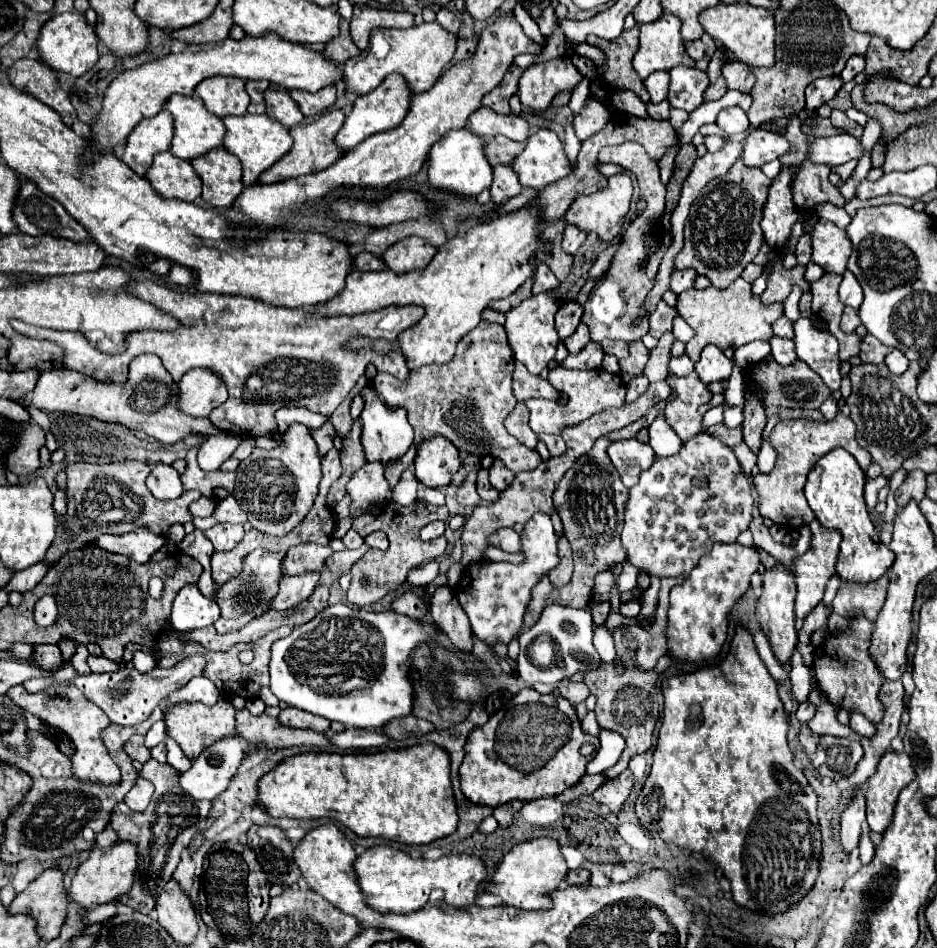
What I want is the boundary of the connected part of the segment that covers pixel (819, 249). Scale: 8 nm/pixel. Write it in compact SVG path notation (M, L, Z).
M819 220L811 232L813 240L813 262L825 272L843 274L847 270L847 260L851 256L851 242L847 234L833 222Z

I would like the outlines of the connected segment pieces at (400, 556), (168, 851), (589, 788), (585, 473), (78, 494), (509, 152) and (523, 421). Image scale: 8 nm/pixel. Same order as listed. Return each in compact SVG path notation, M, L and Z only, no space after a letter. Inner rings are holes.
M423 500L411 504L411 506L399 506L395 502L391 502L383 514L373 516L373 514L363 514L359 518L355 518L353 522L353 530L357 533L372 533L375 530L381 530L387 534L389 538L389 548L387 550L367 550L367 554L357 560L351 568L351 586L347 592L347 600L353 602L353 606L367 606L367 604L375 604L379 602L383 596L397 592L397 588L405 582L407 572L415 566L423 566L431 560L437 560L445 554L447 548L447 538L439 536L435 540L423 542L419 538L419 530L433 522L433 520L447 520L447 508L445 506L433 506L427 504ZM361 576L369 576L369 584L363 586L361 584Z
M149 758L143 764L141 776L153 782L155 794L149 806L143 812L131 810L127 804L119 804L119 808L111 814L111 828L117 832L119 840L131 842L139 852L139 868L135 872L135 882L127 894L121 896L123 904L129 904L133 910L149 914L155 908L155 884L159 882L155 876L171 876L181 860L181 852L189 846L191 838L199 832L201 822L207 818L211 802L195 800L183 792L179 786L179 772L169 764L159 764Z
M585 774L583 776L583 780L579 780L579 784L575 784L575 786L571 786L571 788L567 788L567 792L563 792L563 794L559 794L557 796L557 800L559 802L573 802L573 800L577 800L577 798L581 798L581 796L587 796L587 794L593 794L603 782L605 782L607 778L605 778L605 774L597 774L597 776L589 776L589 774Z
M599 438L593 448L575 460L575 464L565 472L557 490L553 492L553 504L563 522L563 534L573 548L575 570L571 582L563 588L549 584L543 576L531 590L531 602L523 618L523 626L531 628L541 616L543 608L549 604L561 604L571 608L587 608L593 590L593 578L597 572L609 570L613 564L625 562L625 552L619 544L619 528L623 528L623 504L627 502L627 488L619 480L615 466L607 456L607 446L611 442Z
M121 460L109 464L67 464L67 524L59 524L55 544L47 550L47 560L57 562L63 552L89 544L99 534L129 534L139 528L149 528L155 534L167 534L175 522L189 522L191 514L187 506L202 495L196 490L184 491L175 500L157 500L145 486L149 466L141 460Z
M495 136L485 144L485 156L489 160L491 166L497 164L511 164L511 160L523 152L525 142L515 142L515 140L507 140L507 136Z
M517 402L515 410L507 416L505 420L505 428L511 436L515 436L519 442L523 442L529 448L535 448L537 444L537 434L529 428L529 420L527 420L527 406L523 402Z

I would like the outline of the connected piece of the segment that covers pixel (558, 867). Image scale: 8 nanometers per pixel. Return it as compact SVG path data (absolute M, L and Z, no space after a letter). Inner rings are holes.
M533 838L521 844L515 844L493 872L493 880L487 882L485 892L503 898L507 906L517 906L523 910L547 910L551 900L547 892L559 888L567 874L565 858L561 856L559 842L553 838Z

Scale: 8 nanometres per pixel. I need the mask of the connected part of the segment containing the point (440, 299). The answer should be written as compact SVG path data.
M525 206L517 212L473 226L463 238L447 240L437 250L431 264L419 272L393 274L387 268L381 272L351 270L345 280L345 288L335 298L311 308L311 312L315 312L315 316L329 318L367 314L389 306L421 306L425 310L425 318L401 332L393 342L357 336L351 338L347 346L369 346L381 354L389 354L399 346L409 370L427 364L447 364L455 354L455 344L481 322L481 312L489 306L489 302L511 296L527 278L533 276L529 258L535 254L539 236L537 224L539 208Z

